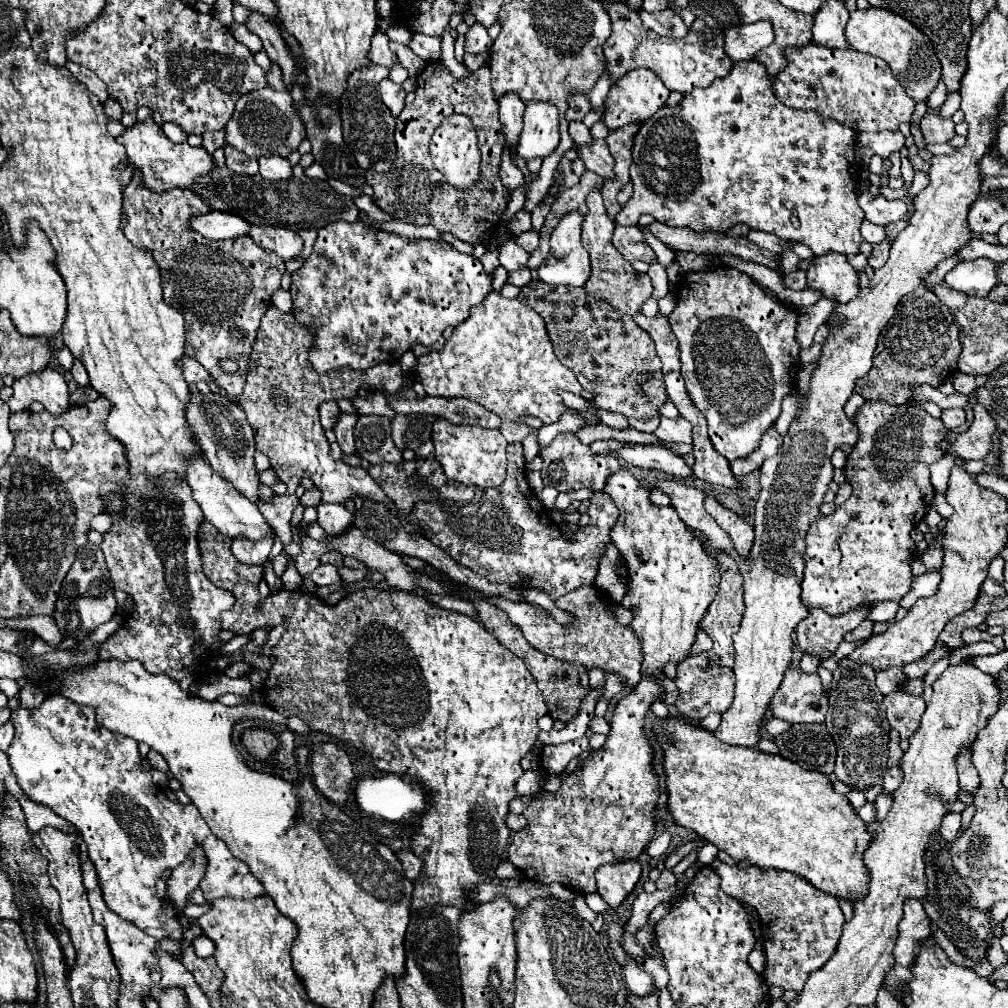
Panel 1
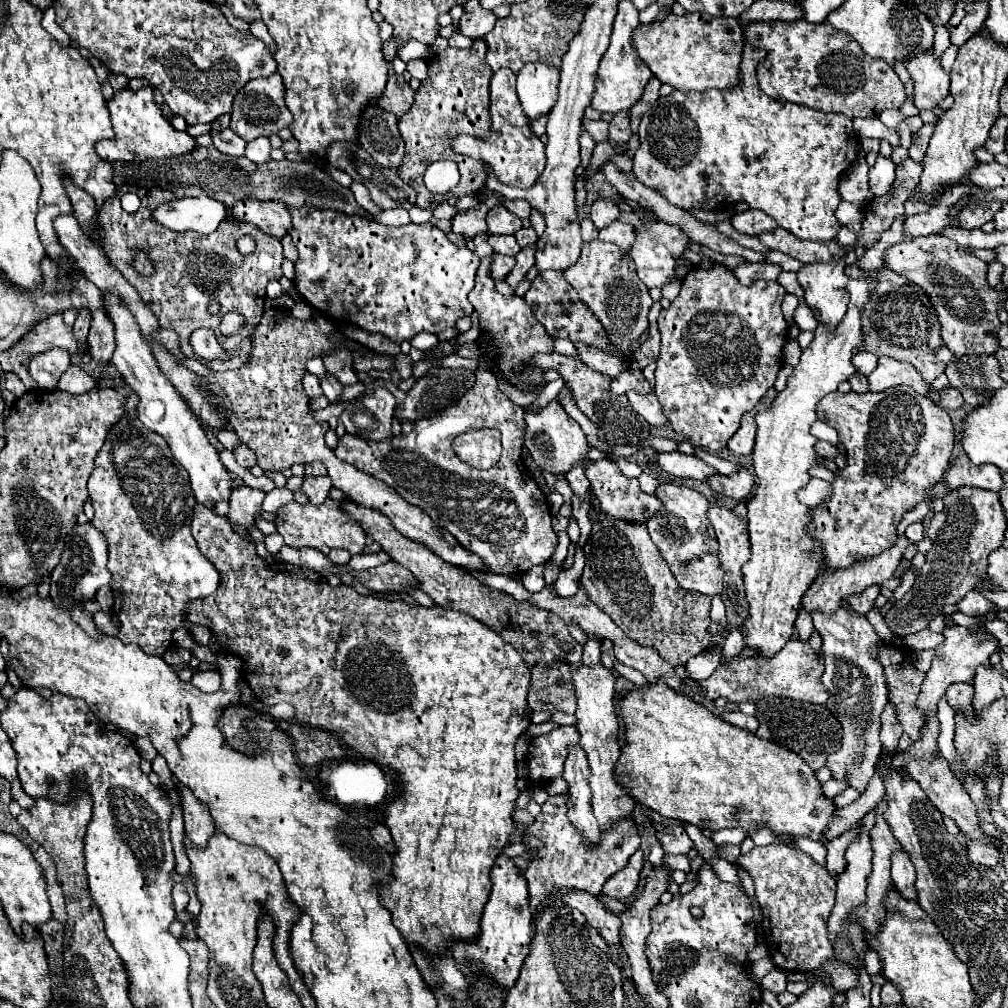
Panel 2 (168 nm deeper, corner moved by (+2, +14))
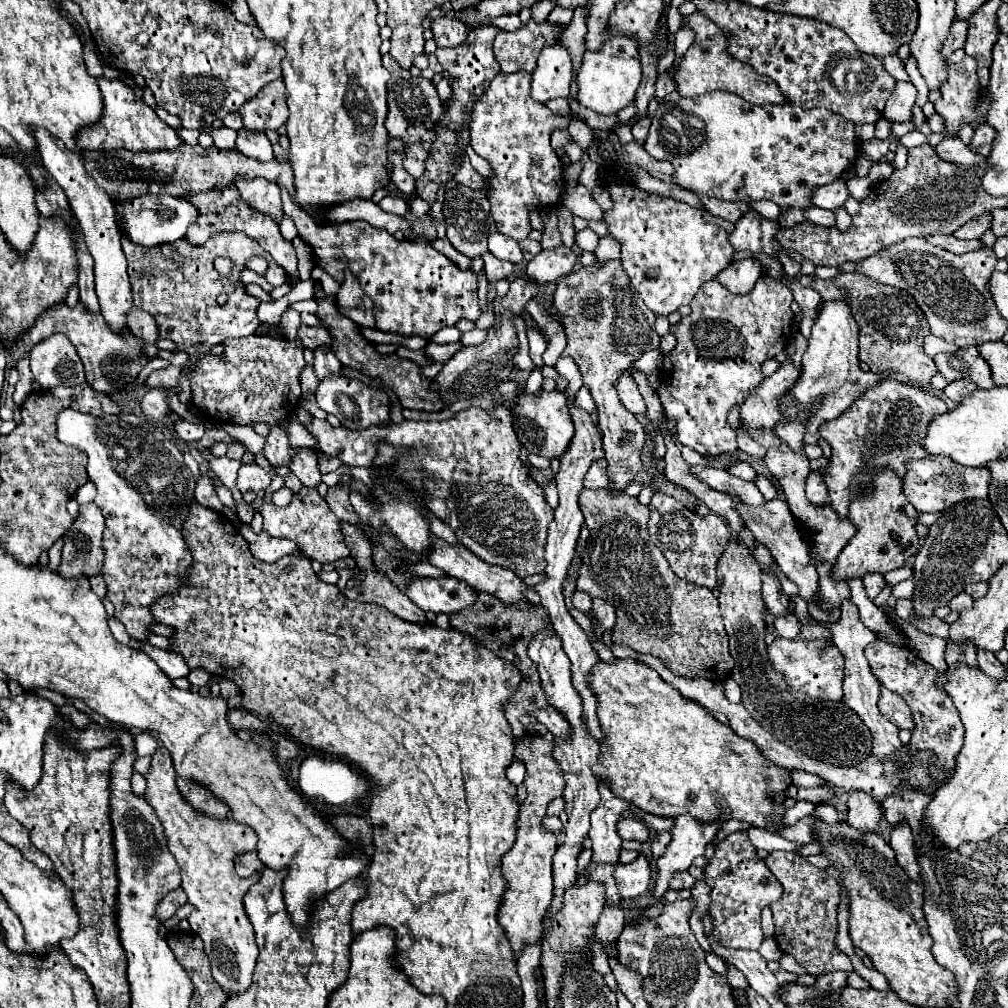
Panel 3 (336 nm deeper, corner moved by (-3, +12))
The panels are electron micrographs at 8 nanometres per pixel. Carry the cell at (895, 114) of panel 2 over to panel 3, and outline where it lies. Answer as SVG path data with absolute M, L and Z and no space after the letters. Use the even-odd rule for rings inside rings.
M896 82L896 88L886 102L884 118L890 122L906 122L912 116L912 106L916 100L916 88L910 82Z

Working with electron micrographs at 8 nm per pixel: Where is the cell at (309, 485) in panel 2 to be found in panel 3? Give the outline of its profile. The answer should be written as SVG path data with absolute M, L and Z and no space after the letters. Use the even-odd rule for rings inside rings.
M302 446L294 454L294 460L290 460L288 466L304 486L318 486L320 484L320 470L318 470L318 454L314 448Z

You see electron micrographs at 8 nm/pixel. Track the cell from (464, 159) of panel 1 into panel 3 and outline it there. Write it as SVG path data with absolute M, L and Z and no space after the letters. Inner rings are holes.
M500 72L488 86L488 90L478 98L478 102L472 108L472 120L470 120L470 144L478 156L490 162L494 168L494 176L486 180L486 198L492 206L492 218L496 222L496 230L516 242L528 238L530 234L530 212L532 210L546 210L556 208L562 202L564 194L564 180L562 180L562 162L556 154L556 150L550 144L550 134L558 128L568 128L570 118L568 116L556 116L552 114L544 104L534 102L530 96L530 74L526 72L514 72L504 74Z

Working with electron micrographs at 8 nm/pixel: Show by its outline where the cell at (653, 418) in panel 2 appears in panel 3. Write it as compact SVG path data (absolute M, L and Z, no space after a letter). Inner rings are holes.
M628 374L618 376L616 392L618 392L618 398L626 410L630 410L632 414L646 414L646 404L642 400L632 376L628 376Z

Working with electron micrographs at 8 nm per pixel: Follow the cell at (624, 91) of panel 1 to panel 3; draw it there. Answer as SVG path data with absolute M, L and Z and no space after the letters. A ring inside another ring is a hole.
M614 36L604 40L600 50L584 52L582 64L576 74L576 86L578 86L576 100L580 106L590 108L598 114L616 114L634 100L640 80L642 80L642 66L640 66L638 44L634 42L634 38Z

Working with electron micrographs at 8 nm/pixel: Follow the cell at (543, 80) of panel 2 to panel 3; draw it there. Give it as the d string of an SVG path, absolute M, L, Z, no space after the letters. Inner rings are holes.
M562 44L542 48L538 66L532 74L532 98L544 104L552 98L568 96L572 76L572 56Z

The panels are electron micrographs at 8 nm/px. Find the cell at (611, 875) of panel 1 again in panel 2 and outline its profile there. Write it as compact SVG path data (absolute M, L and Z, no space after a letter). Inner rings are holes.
M637 850L625 868L621 868L617 874L613 874L605 886L603 886L603 894L615 900L627 900L635 894L637 882L639 882L639 872L643 868L643 850Z

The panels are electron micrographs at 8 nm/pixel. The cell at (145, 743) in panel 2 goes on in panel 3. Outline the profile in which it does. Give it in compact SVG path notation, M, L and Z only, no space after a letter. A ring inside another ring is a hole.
M162 744L152 754L150 770L144 774L144 778L144 798L162 822L168 850L180 866L180 888L186 892L188 902L194 906L194 912L188 916L190 928L204 942L214 980L222 984L226 994L242 992L250 986L256 966L254 930L244 912L242 898L248 892L250 884L258 882L258 874L252 874L250 878L240 878L234 872L234 856L254 850L258 836L246 824L234 820L214 820L210 816L202 816L202 812L198 812L196 808L190 808L190 804L186 804L186 800L182 800L182 794L178 792L172 758Z

